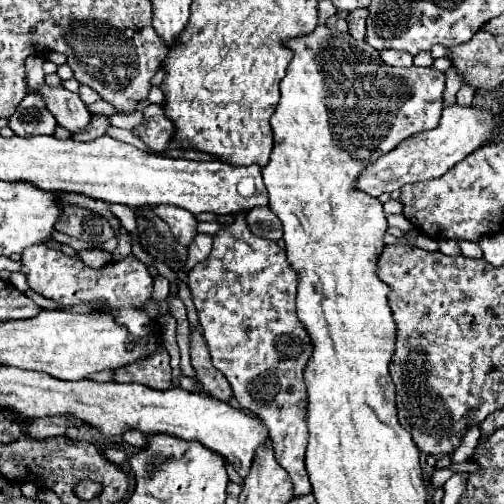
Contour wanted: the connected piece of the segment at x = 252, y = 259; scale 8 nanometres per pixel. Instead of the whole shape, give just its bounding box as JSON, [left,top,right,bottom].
[187,211,312,497]

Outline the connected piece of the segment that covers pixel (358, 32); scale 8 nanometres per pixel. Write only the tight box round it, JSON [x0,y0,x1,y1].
[346,9,368,41]

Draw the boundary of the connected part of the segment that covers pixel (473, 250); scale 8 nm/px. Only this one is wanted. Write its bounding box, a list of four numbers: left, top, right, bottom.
[460,241,482,259]

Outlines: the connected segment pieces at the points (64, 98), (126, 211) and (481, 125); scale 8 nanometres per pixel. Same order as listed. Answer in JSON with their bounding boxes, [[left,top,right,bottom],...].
[[38,85,92,133],[108,203,136,233],[358,103,498,197]]

